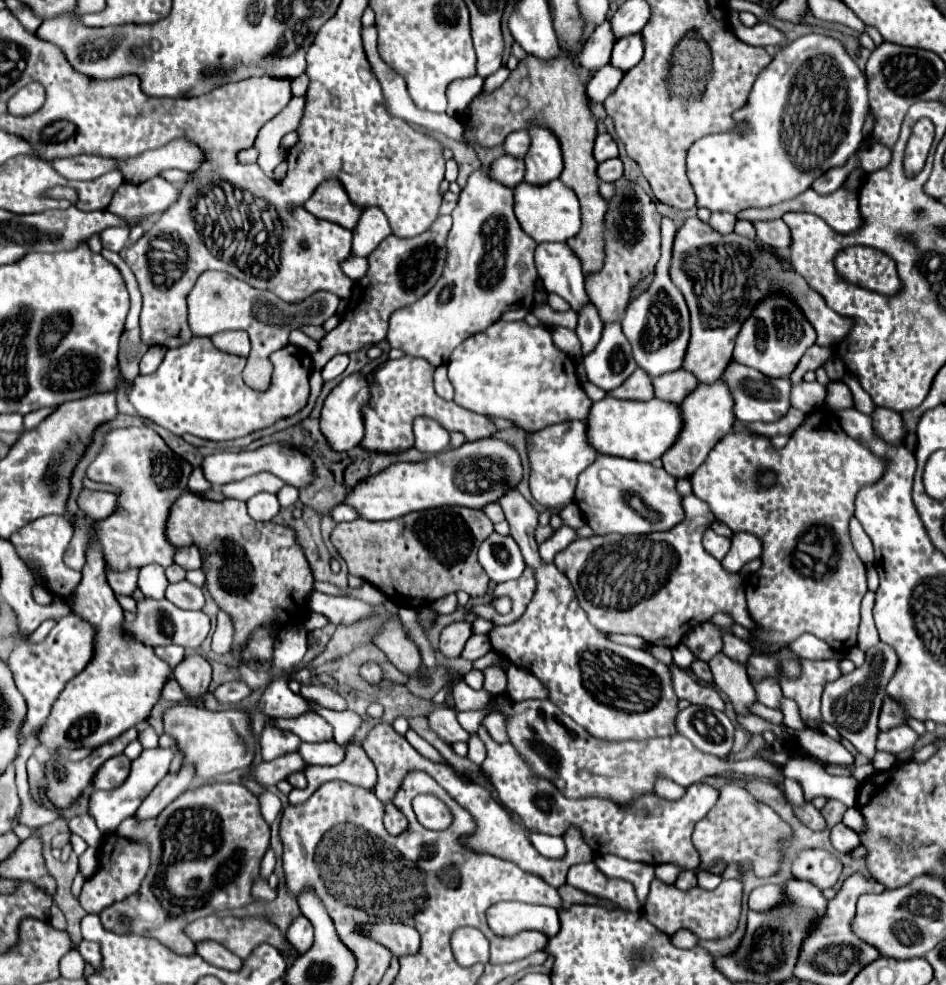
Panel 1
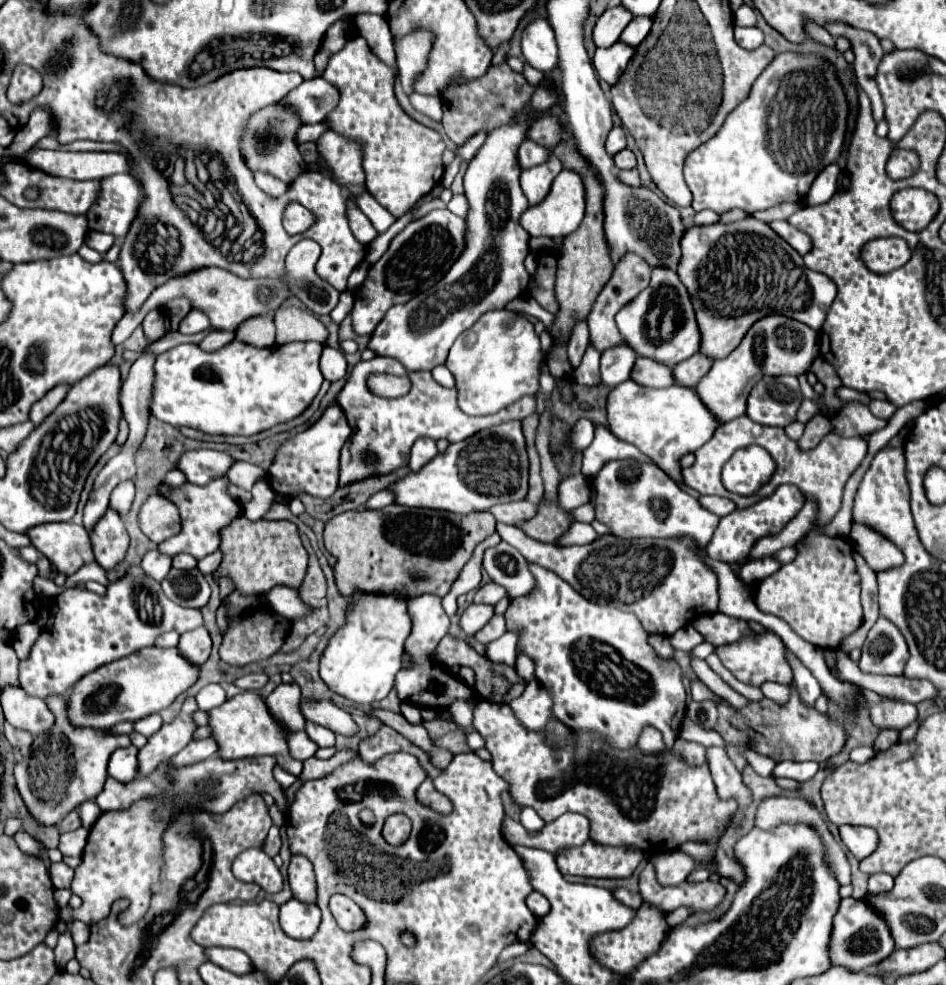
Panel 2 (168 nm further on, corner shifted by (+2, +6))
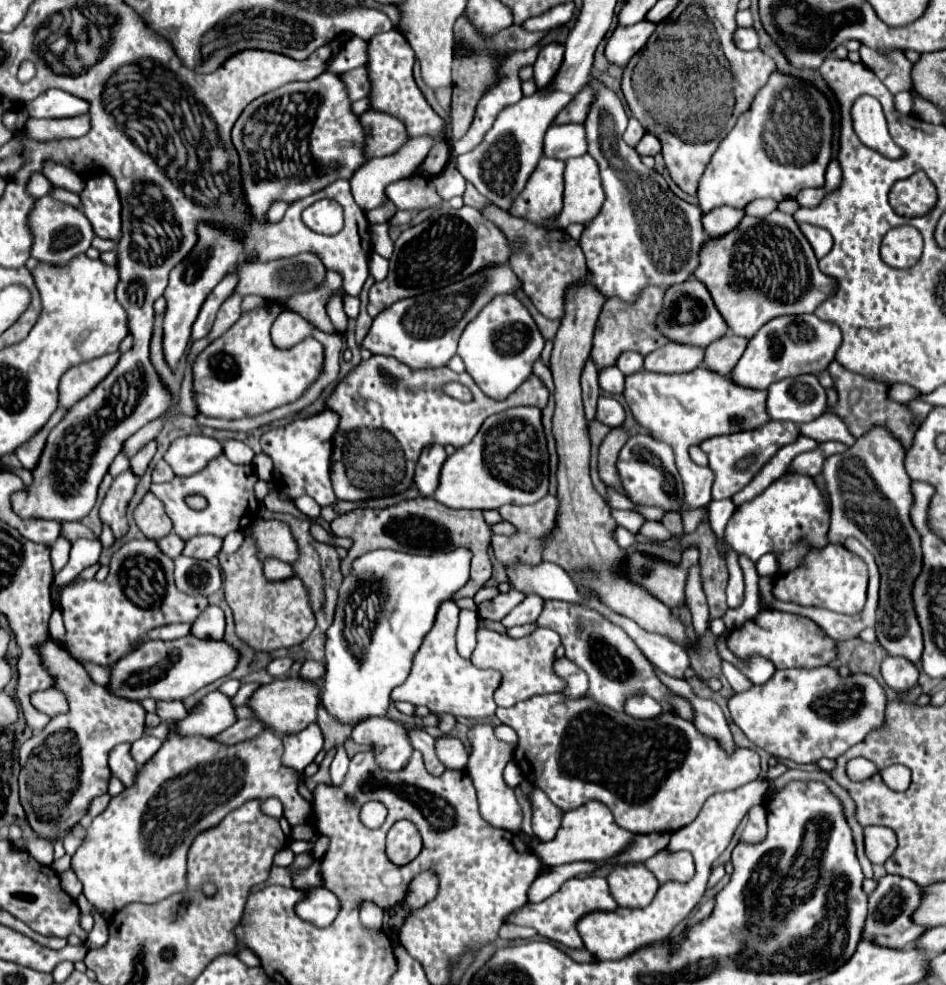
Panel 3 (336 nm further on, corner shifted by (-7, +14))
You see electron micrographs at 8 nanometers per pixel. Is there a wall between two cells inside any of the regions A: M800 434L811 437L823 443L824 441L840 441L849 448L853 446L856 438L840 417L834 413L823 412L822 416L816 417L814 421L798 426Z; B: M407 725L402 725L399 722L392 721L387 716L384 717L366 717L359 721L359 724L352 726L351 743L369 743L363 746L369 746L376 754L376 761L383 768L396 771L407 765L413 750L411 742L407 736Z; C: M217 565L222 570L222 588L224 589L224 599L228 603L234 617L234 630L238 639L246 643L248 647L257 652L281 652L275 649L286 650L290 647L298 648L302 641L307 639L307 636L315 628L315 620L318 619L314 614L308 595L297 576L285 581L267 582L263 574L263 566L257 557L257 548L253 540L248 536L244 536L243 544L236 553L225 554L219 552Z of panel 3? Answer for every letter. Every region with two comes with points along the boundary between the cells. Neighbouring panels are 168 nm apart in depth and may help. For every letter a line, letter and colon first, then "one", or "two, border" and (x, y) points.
A: one
B: one
C: one

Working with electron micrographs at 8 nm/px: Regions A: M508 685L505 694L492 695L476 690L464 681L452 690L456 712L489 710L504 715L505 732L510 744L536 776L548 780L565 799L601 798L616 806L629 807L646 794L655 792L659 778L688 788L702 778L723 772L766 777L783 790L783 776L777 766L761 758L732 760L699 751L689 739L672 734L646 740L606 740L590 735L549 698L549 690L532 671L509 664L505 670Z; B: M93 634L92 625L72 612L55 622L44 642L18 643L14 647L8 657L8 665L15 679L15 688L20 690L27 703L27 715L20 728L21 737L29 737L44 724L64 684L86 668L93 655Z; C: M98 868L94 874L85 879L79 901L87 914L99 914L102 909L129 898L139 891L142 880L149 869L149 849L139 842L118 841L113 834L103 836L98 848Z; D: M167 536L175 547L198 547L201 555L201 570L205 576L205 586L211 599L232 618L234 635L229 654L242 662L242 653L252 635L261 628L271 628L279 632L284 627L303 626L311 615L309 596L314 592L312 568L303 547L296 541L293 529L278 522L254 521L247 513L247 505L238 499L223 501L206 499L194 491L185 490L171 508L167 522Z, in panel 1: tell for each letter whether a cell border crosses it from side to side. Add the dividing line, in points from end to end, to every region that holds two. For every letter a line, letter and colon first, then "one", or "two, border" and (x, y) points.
A: two, border (505, 694), (516, 701), (524, 698), (548, 698)
B: one
C: one
D: one

